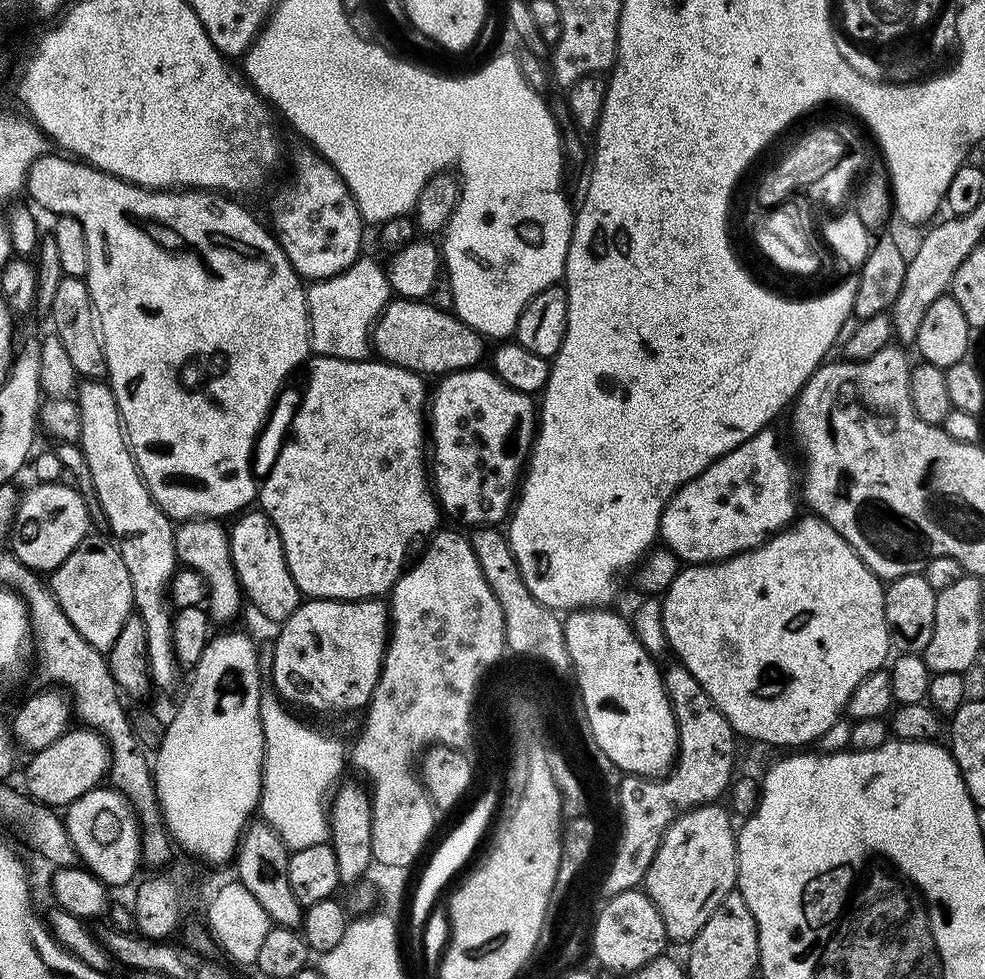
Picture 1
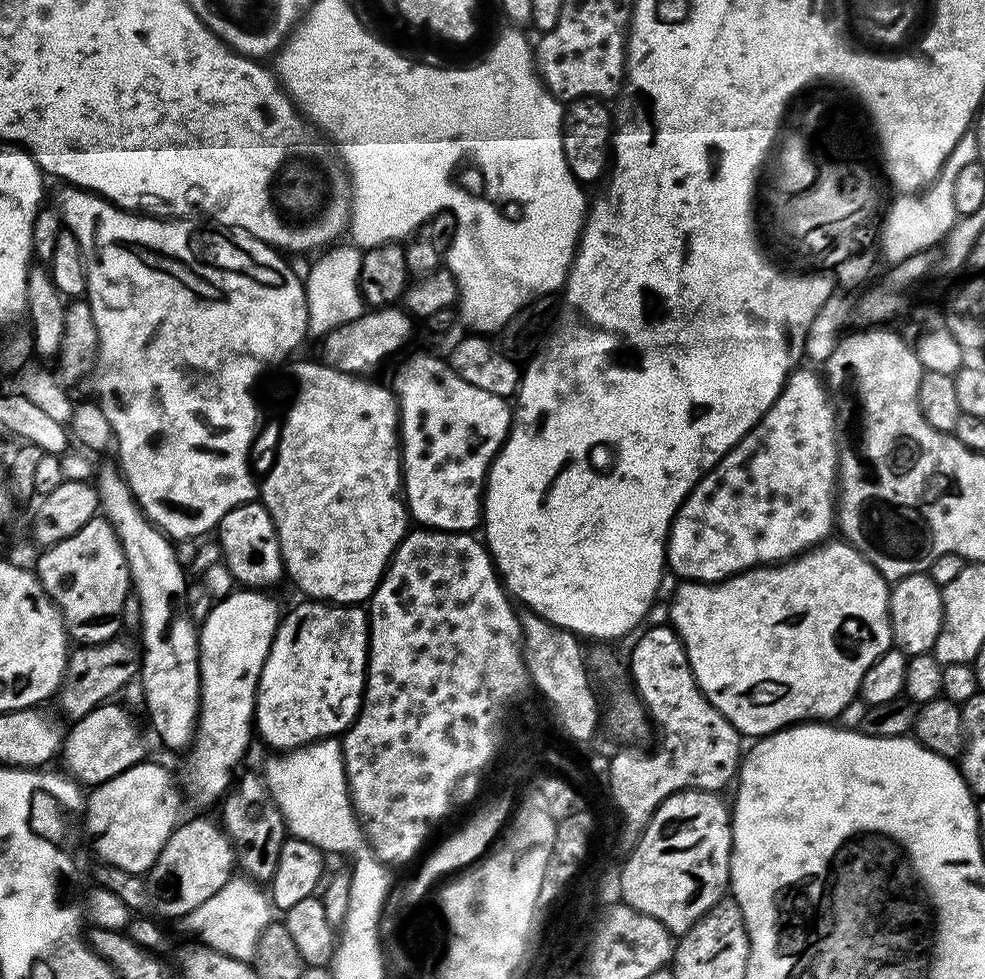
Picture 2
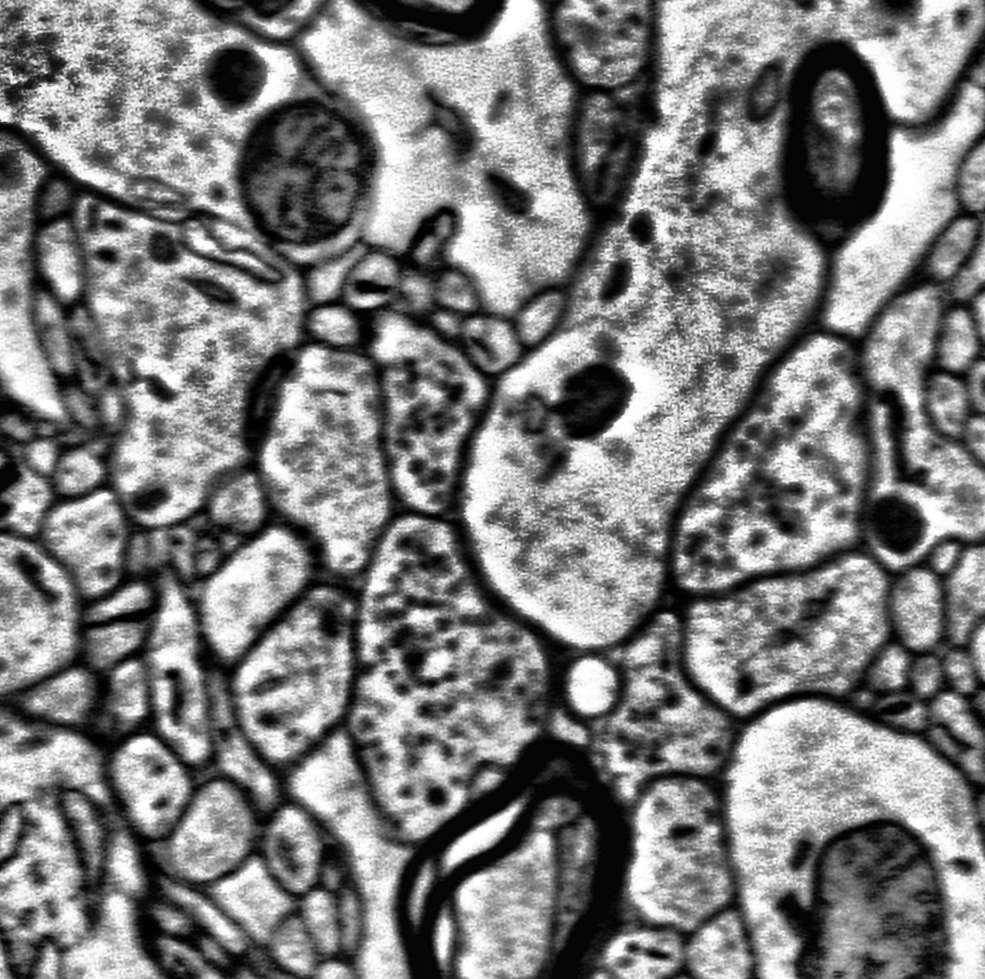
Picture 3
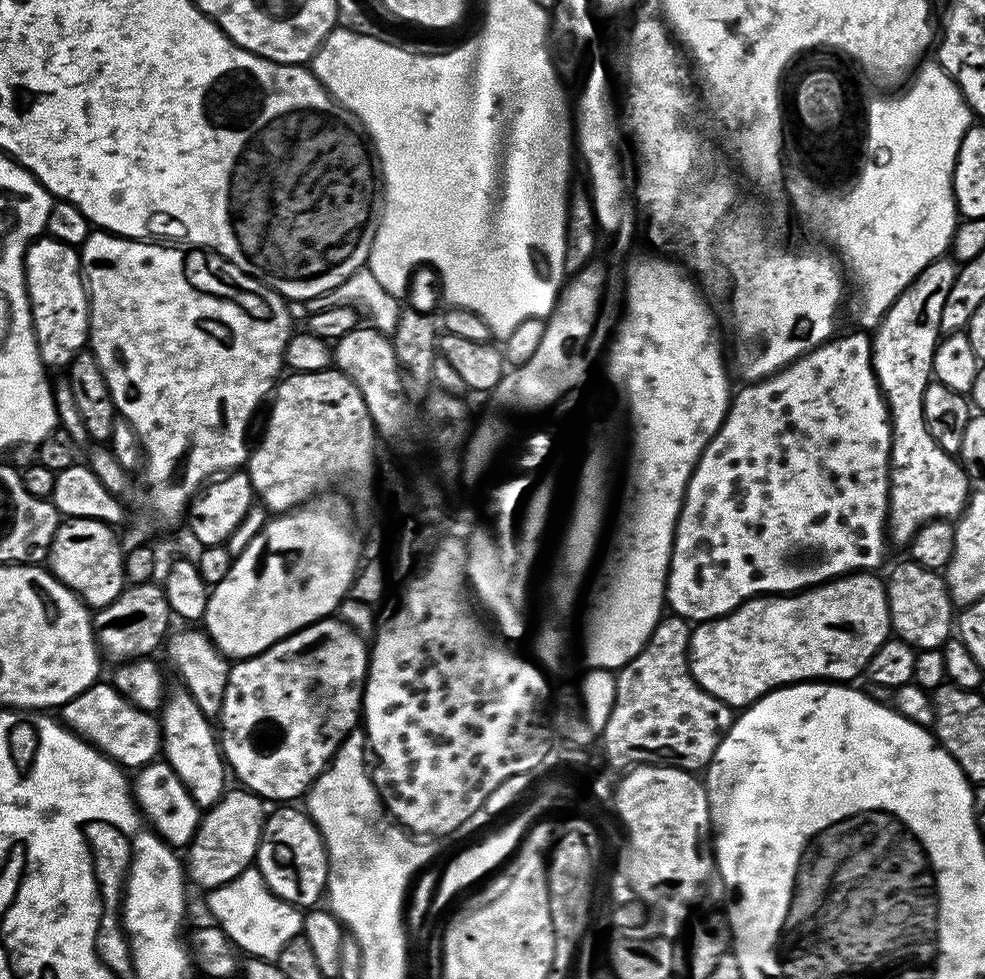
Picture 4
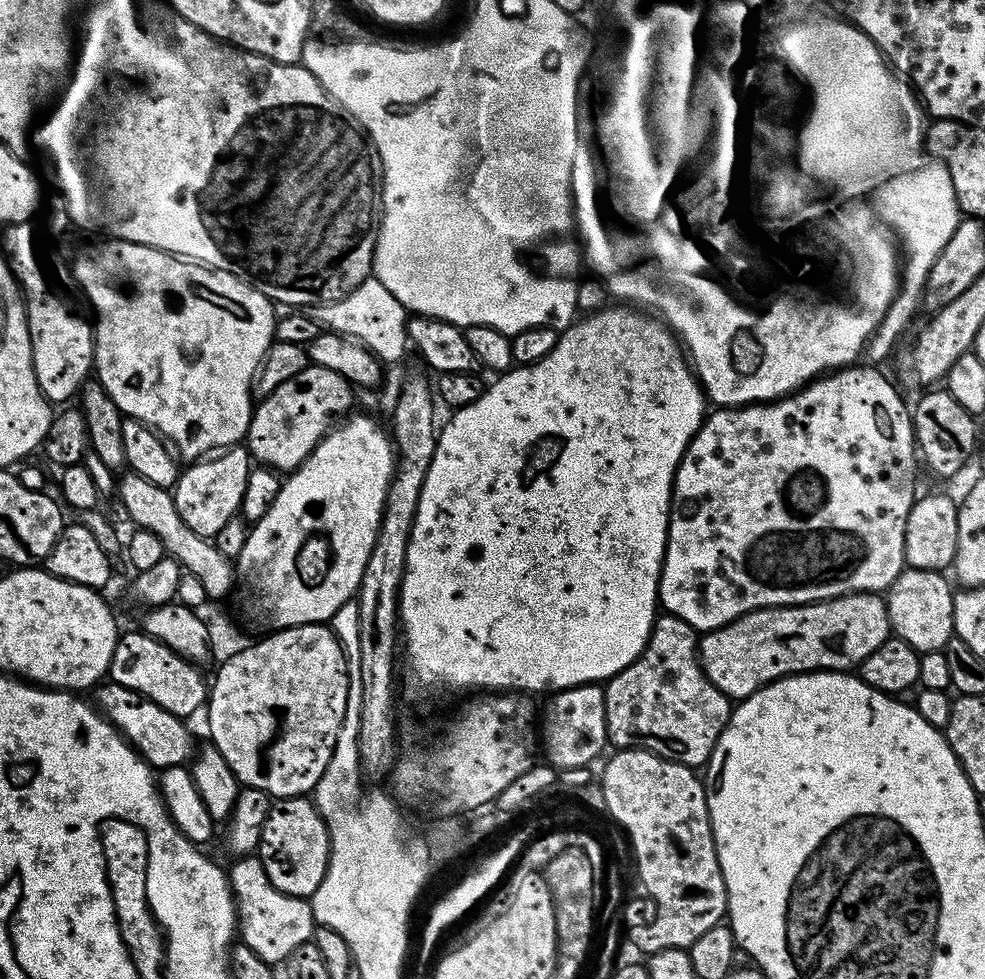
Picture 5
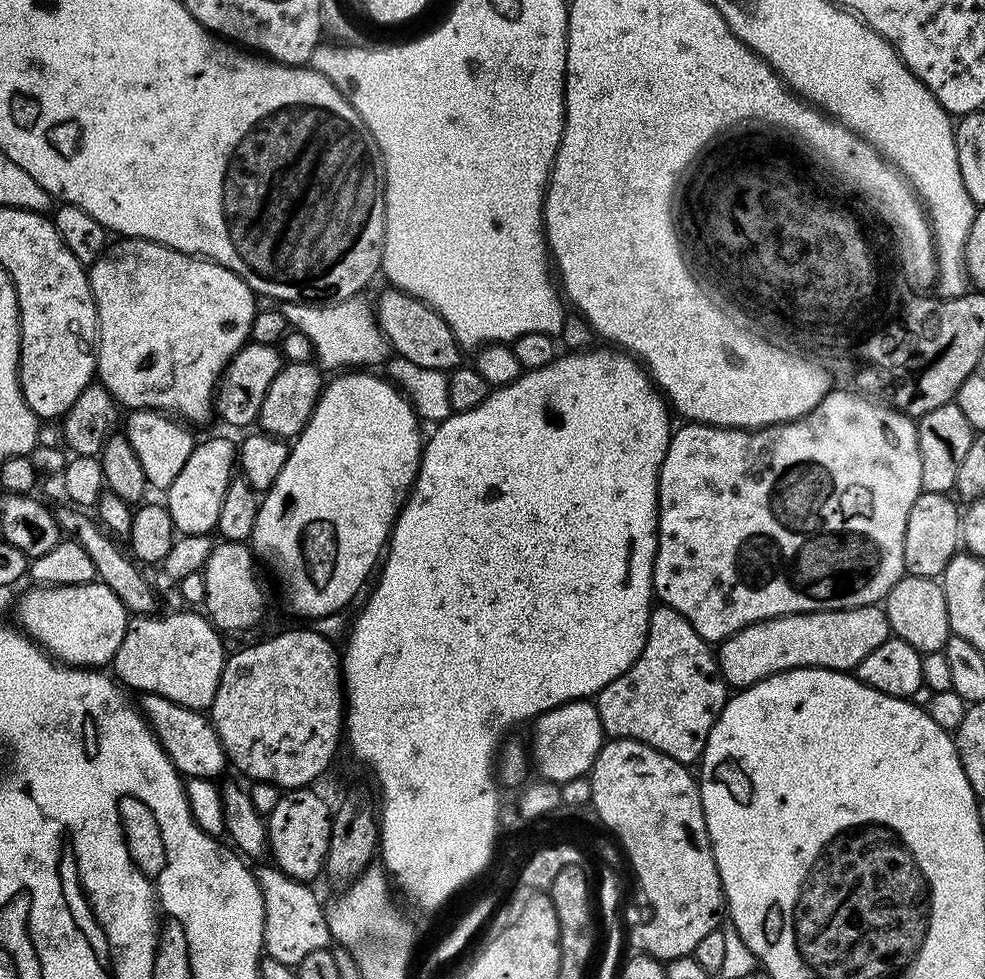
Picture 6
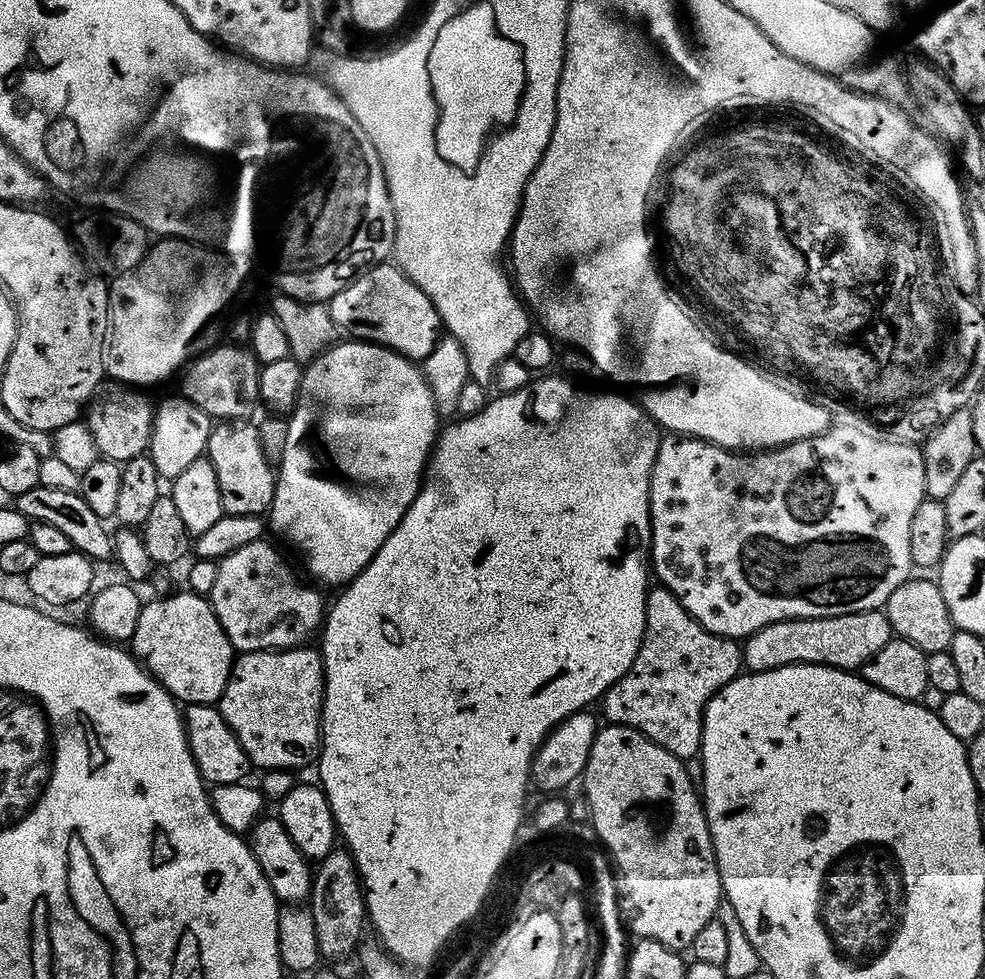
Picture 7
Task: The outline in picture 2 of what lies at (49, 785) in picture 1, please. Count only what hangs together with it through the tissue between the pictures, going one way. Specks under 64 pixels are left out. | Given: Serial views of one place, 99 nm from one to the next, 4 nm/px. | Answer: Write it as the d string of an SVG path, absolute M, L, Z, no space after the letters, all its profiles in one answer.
M105 702L90 710L90 714L71 725L72 729L64 740L63 771L81 785L105 784L110 778L122 774L145 759L144 740L140 737L139 726L132 721L131 714L116 703Z

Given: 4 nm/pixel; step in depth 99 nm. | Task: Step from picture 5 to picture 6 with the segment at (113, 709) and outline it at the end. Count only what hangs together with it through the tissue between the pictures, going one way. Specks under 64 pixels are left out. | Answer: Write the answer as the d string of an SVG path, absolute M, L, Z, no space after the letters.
M144 694L139 697L139 700L139 711L155 732L158 742L166 750L170 762L181 777L203 780L220 778L224 772L224 764L226 768L229 759L218 738L215 726L204 712L178 706L178 702L170 702L170 698L162 698L158 694Z

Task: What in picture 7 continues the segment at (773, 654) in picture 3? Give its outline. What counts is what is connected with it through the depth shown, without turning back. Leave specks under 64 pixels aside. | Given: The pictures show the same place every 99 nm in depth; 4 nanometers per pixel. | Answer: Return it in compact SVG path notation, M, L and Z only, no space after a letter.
M876 608L844 610L839 614L825 614L822 616L785 618L762 626L757 632L753 632L751 636L743 641L742 664L745 669L759 670L762 668L776 668L779 664L813 662L856 670L863 666L874 653L882 650L882 646L888 640L893 639L893 636L892 623L888 621L887 611L877 610Z

